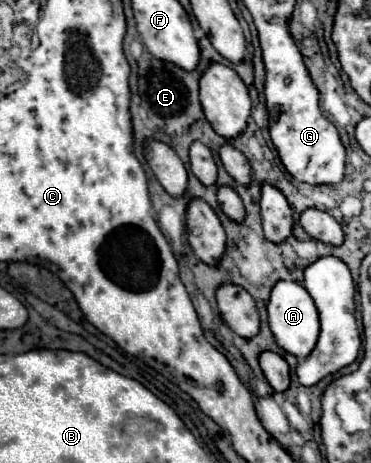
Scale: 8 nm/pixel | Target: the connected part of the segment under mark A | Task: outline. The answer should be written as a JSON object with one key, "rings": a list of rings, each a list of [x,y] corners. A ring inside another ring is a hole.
{"rings":[[[279,281],[271,291],[267,311],[269,311],[269,327],[273,331],[273,337],[277,339],[277,345],[295,357],[301,359],[309,357],[319,339],[319,315],[307,289],[295,281]]]}

